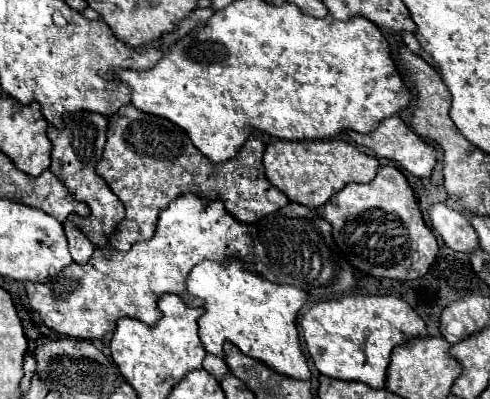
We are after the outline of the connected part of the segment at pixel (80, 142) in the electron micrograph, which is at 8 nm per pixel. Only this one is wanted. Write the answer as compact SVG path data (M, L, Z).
M74 112L64 116L64 128L48 126L48 138L52 142L52 158L58 162L58 178L62 184L74 194L76 200L82 200L90 206L90 216L82 218L78 214L70 214L68 220L74 222L98 248L110 250L108 236L116 228L116 224L124 218L124 206L120 204L118 196L108 188L108 184L94 172L98 164L98 154L102 156L106 144L106 130L108 118L98 112Z

